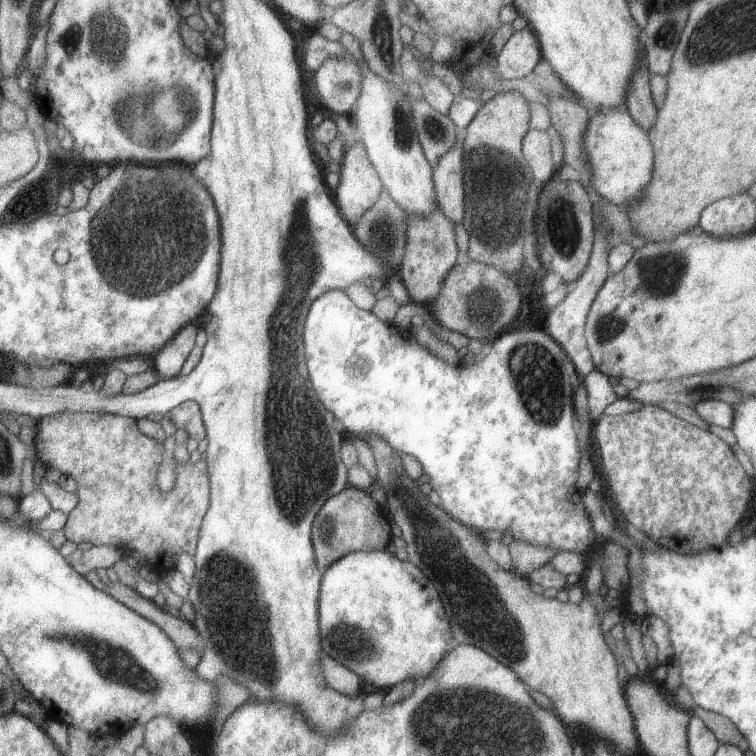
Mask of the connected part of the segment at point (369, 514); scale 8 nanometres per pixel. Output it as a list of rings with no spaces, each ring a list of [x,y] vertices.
[[[350,485],[332,496],[316,516],[311,533],[316,565],[324,572],[330,564],[349,553],[385,550],[392,541],[391,526],[392,521],[387,513],[369,494]]]

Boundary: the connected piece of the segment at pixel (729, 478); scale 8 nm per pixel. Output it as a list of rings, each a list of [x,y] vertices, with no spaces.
[[[651,404],[643,405],[638,411],[622,414],[622,416],[604,415],[600,421],[596,421],[595,423],[594,440],[596,440],[596,444],[600,448],[600,456],[602,456],[601,472],[604,474],[604,480],[608,485],[608,493],[614,496],[613,500],[616,500],[618,503],[618,508],[622,511],[628,523],[646,533],[650,539],[654,540],[663,548],[680,553],[694,553],[695,551],[702,551],[711,547],[720,547],[720,545],[728,541],[730,530],[740,522],[742,512],[750,504],[750,498],[752,498],[752,482],[750,482],[751,478],[748,477],[742,464],[740,464],[738,458],[734,455],[732,448],[722,438],[711,434],[709,430],[697,428],[677,418],[674,414],[663,410],[659,405]]]

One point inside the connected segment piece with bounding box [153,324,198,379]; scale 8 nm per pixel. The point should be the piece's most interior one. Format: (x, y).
(168, 363)

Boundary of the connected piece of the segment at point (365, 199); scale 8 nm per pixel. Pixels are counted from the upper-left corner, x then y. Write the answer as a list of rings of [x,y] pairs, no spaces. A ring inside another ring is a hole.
[[[358,141],[353,147],[345,146],[341,170],[340,184],[332,192],[341,216],[352,228],[358,224],[360,218],[380,199],[380,194],[384,187],[361,141]]]

